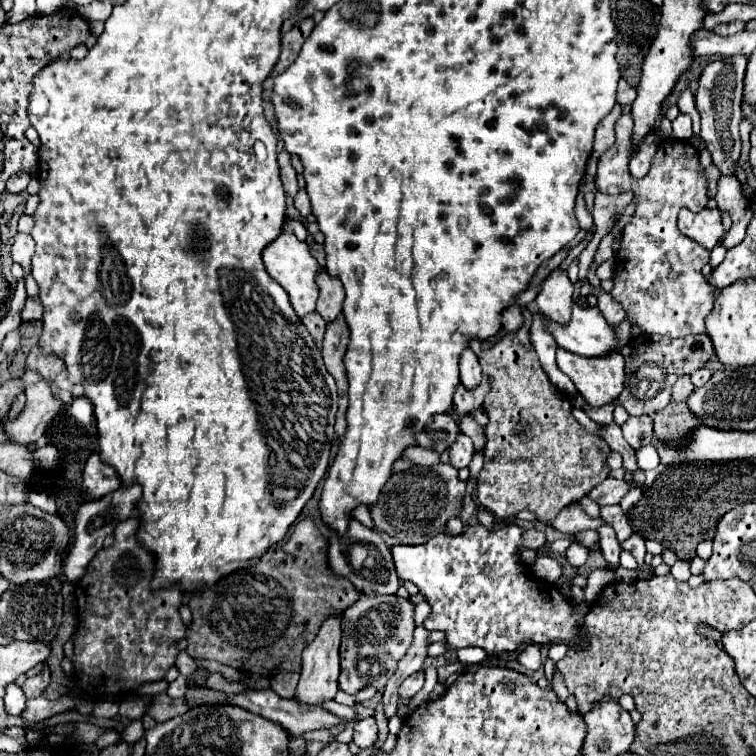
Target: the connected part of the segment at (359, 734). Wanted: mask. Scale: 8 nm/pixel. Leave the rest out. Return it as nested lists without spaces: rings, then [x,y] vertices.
[[[366,717],[356,721],[356,729],[354,729],[354,741],[356,745],[360,745],[362,749],[372,747],[376,743],[376,719],[374,717]]]

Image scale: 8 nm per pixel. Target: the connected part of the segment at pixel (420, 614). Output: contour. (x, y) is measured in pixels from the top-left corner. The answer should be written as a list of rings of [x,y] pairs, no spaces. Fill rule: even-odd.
[[[422,601],[421,603],[417,604],[414,612],[415,626],[423,623],[430,616],[430,613],[431,607],[428,605],[427,601]]]

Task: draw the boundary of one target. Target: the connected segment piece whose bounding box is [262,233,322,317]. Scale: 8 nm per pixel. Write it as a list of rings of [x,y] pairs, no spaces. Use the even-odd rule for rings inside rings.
[[[282,233],[274,243],[270,243],[264,249],[262,257],[264,257],[264,265],[266,265],[266,271],[270,273],[270,277],[276,279],[286,289],[286,293],[290,295],[290,303],[292,303],[296,315],[304,317],[304,315],[312,313],[314,307],[316,307],[318,291],[320,291],[318,285],[316,285],[316,275],[322,271],[322,267],[310,255],[308,245],[302,243],[302,241],[298,241],[294,235]]]

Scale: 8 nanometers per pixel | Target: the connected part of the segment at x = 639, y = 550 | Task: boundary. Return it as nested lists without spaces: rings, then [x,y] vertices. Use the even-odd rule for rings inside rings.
[[[632,533],[626,541],[622,541],[622,549],[630,551],[630,553],[634,555],[634,559],[638,561],[638,565],[644,565],[646,547],[644,547],[644,539],[642,539],[638,533]]]

